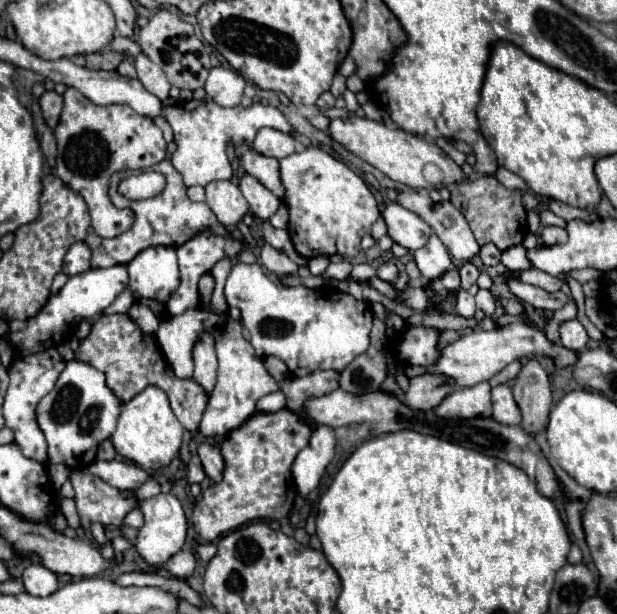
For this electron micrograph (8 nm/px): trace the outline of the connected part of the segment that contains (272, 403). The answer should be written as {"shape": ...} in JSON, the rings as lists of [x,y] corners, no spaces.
{"shape":[[[271,392],[257,402],[259,412],[279,412],[285,408],[285,396],[281,392]]]}

